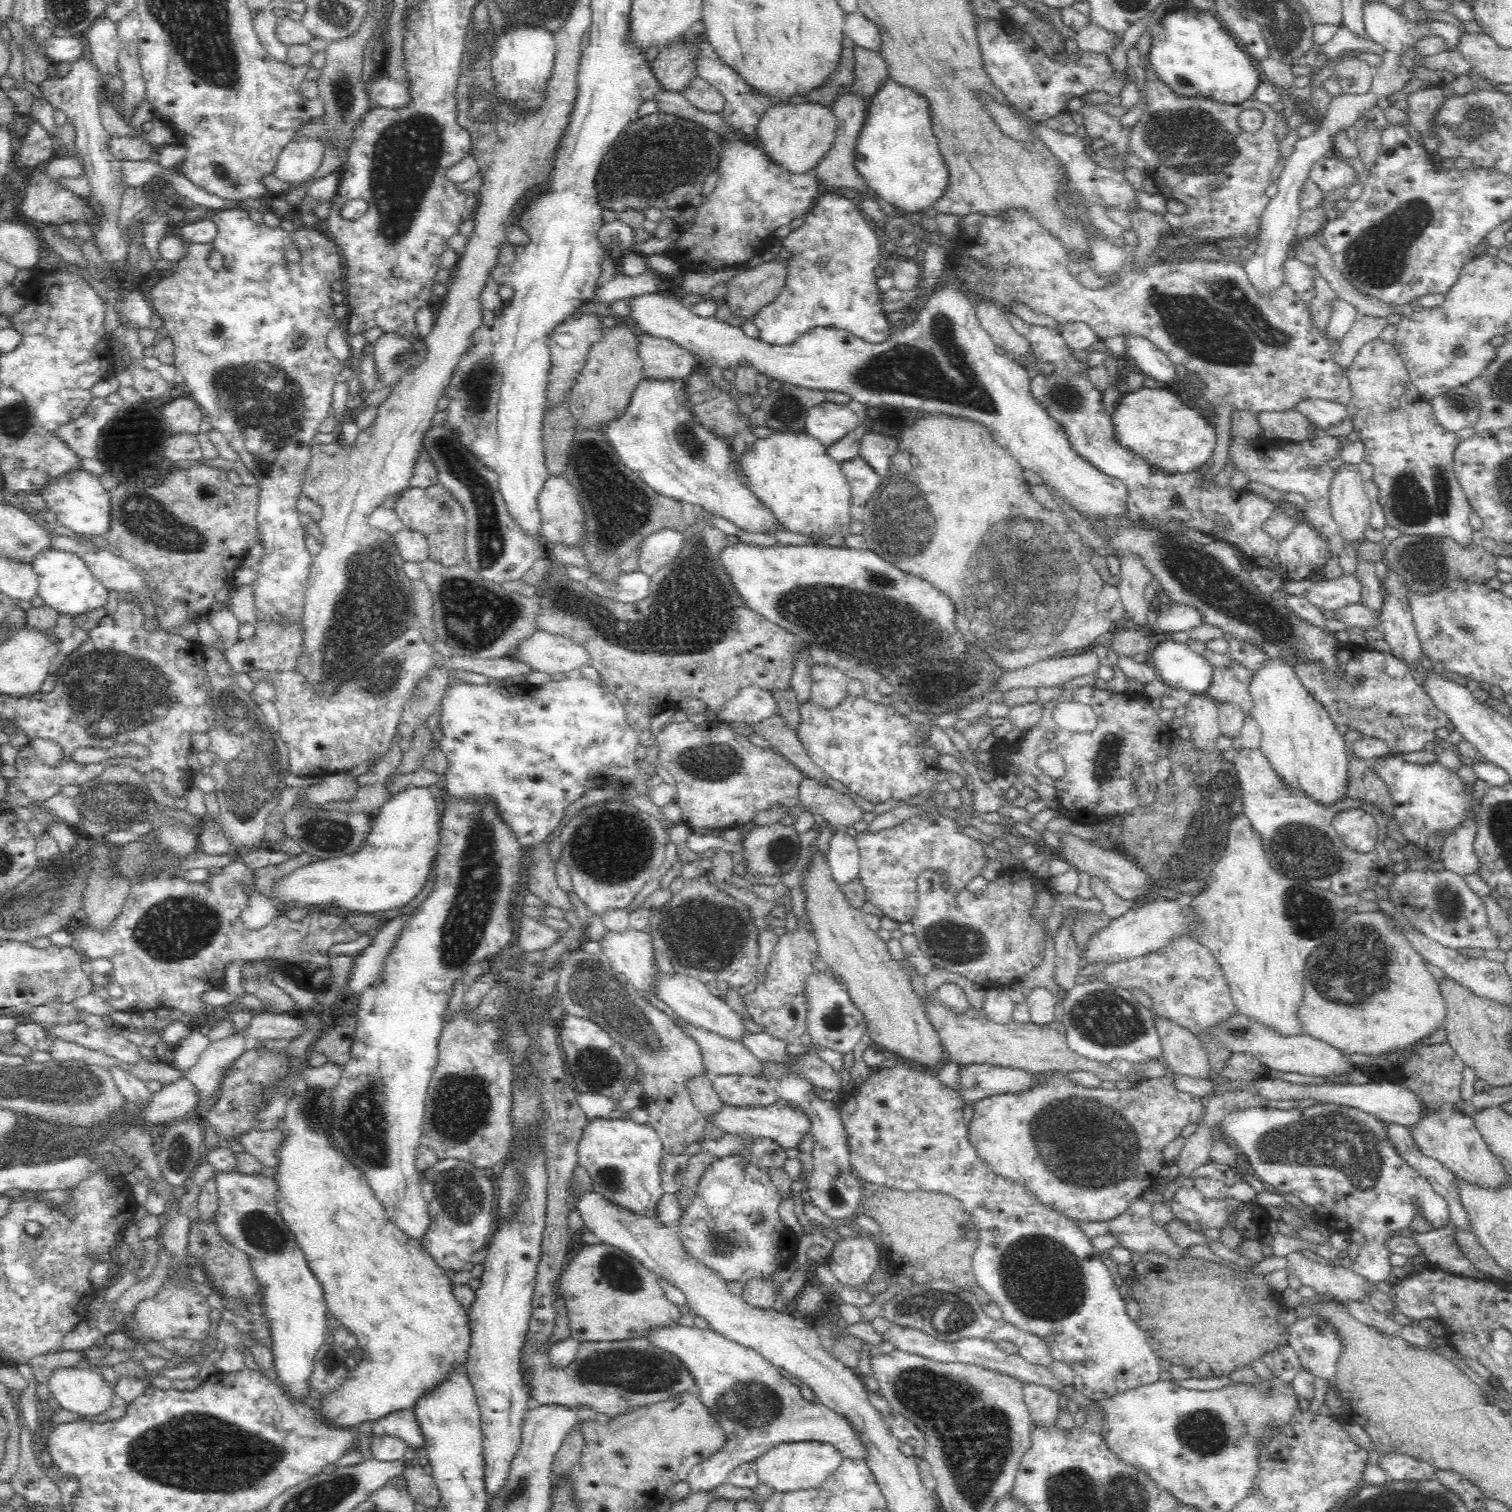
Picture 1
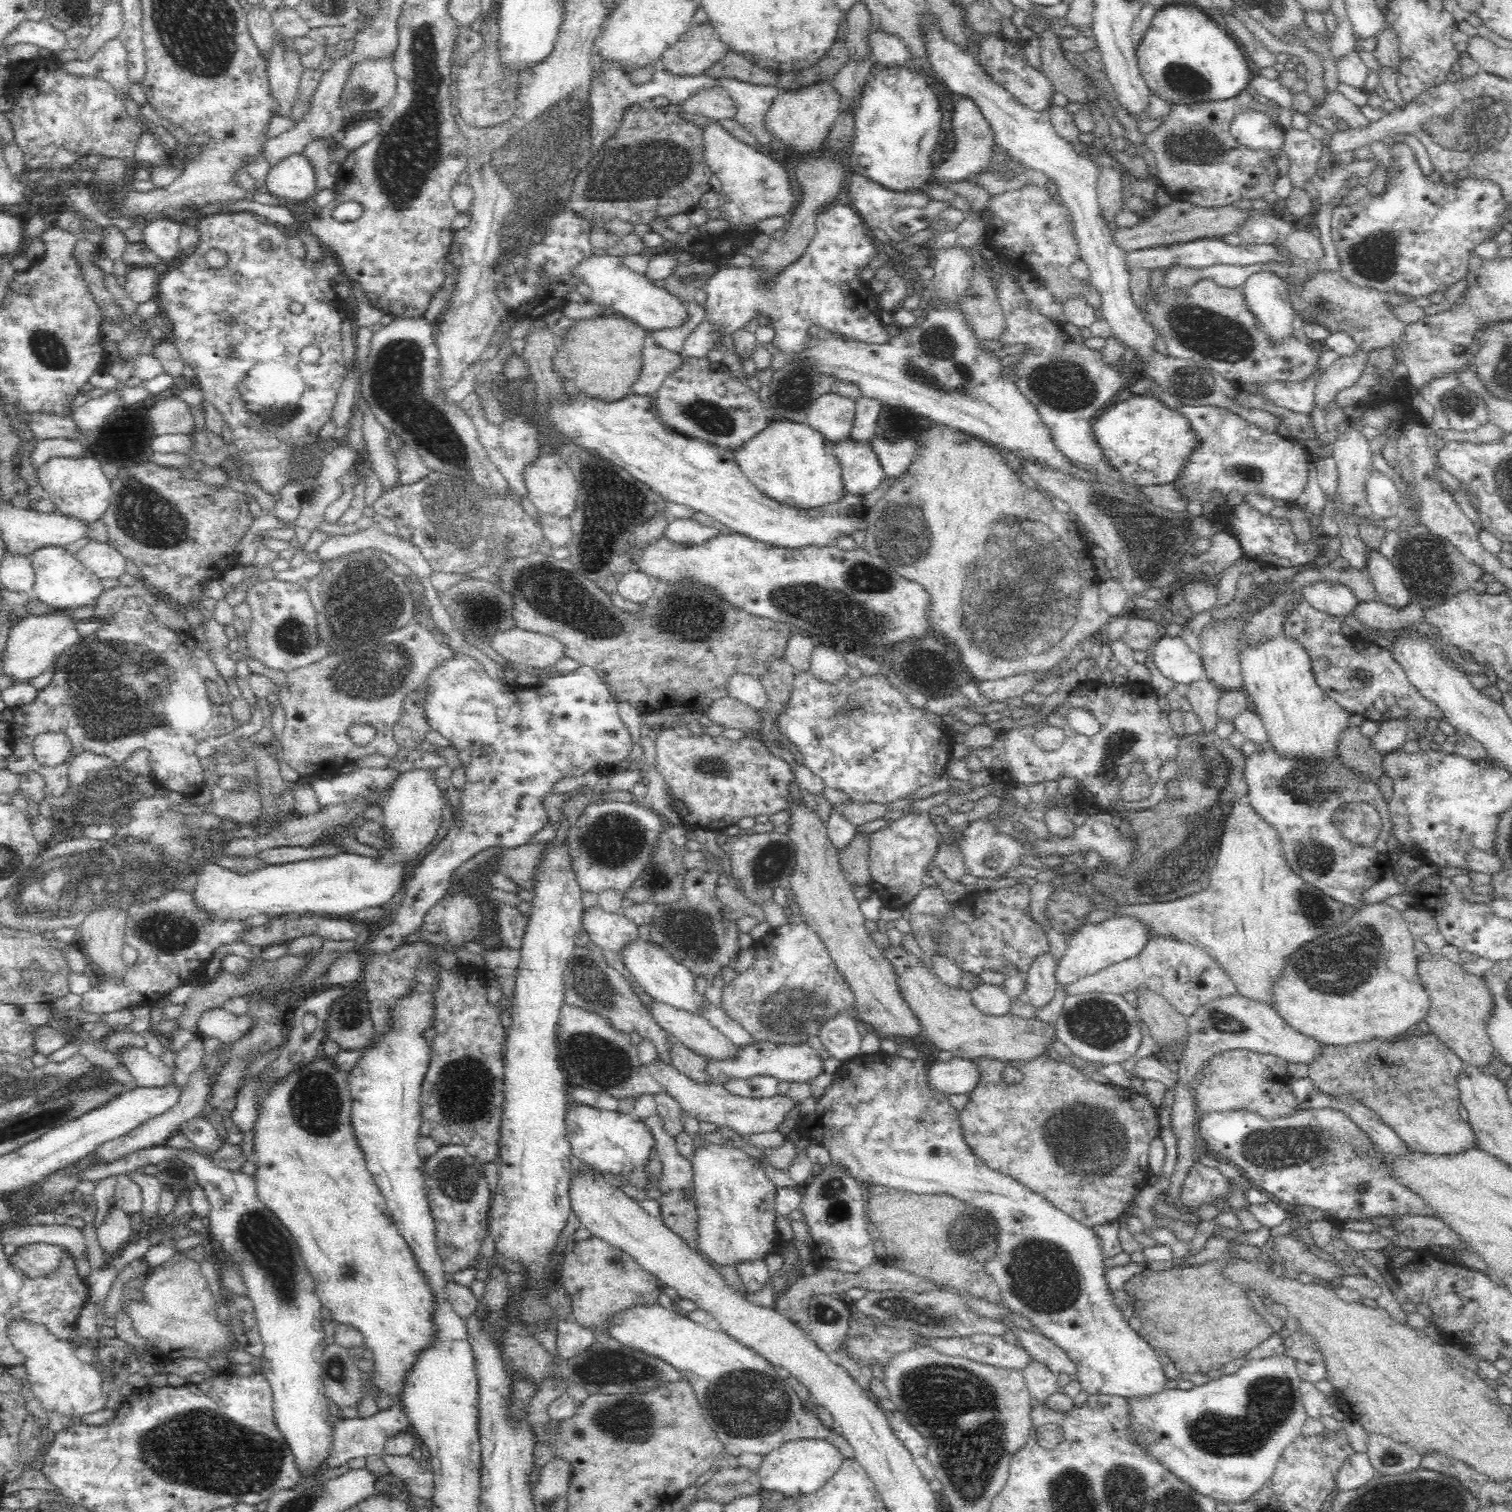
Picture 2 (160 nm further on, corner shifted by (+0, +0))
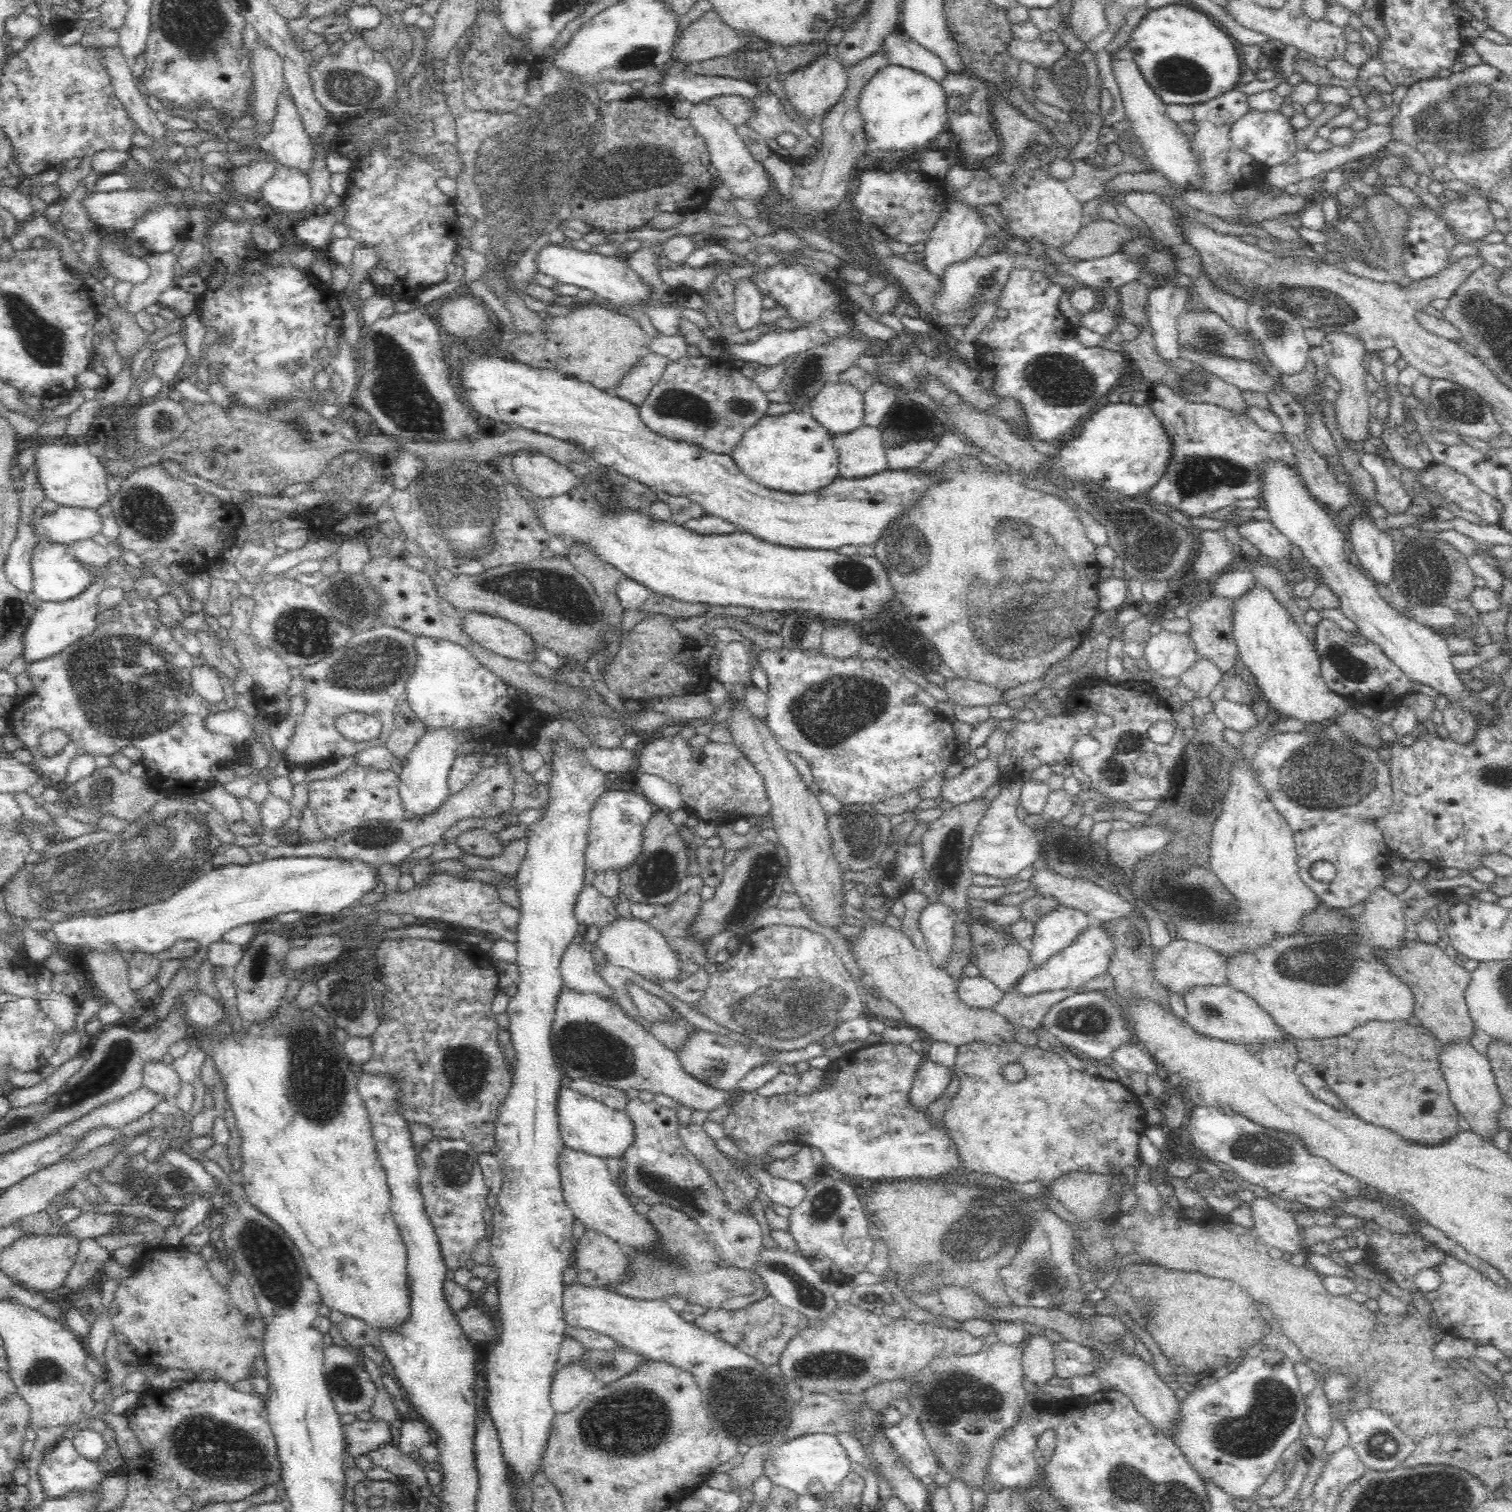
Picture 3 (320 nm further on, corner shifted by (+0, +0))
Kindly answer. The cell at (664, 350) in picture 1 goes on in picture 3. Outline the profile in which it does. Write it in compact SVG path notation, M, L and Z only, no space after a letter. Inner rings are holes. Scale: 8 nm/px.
M649 351L629 374L623 376L619 386L614 388L617 397L640 406L648 399L652 388L658 385L670 364L668 357Z

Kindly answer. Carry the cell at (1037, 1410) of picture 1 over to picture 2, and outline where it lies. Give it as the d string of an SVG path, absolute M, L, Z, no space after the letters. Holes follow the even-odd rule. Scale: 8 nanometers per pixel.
M1033 1361L1022 1373L1034 1405L1045 1406L1046 1398L1058 1393L1057 1376L1046 1370L1044 1365Z

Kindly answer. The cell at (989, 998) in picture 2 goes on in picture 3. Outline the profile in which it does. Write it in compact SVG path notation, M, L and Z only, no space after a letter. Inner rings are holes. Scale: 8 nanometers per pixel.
M963 977L958 980L957 988L960 999L974 1009L990 1010L997 1006L1005 995L1004 991L984 977Z

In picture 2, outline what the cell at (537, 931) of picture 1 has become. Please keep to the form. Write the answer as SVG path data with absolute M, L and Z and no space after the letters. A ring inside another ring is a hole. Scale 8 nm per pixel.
M497 902L495 905L498 926L498 936L503 940L506 947L520 949L524 942L524 934L528 928L529 918L518 912L516 907Z

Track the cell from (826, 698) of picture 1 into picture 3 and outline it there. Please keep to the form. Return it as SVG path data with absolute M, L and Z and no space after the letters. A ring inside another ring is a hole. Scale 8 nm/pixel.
M832 626L823 632L818 650L820 650L822 657L844 660L844 658L858 655L862 644L863 642L854 628Z

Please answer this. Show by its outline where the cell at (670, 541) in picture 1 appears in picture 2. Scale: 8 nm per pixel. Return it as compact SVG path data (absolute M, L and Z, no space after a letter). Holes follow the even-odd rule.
M671 518L662 532L661 540L665 540L671 546L702 546L708 539L716 534L716 530L708 528L696 522L692 522L694 518Z

